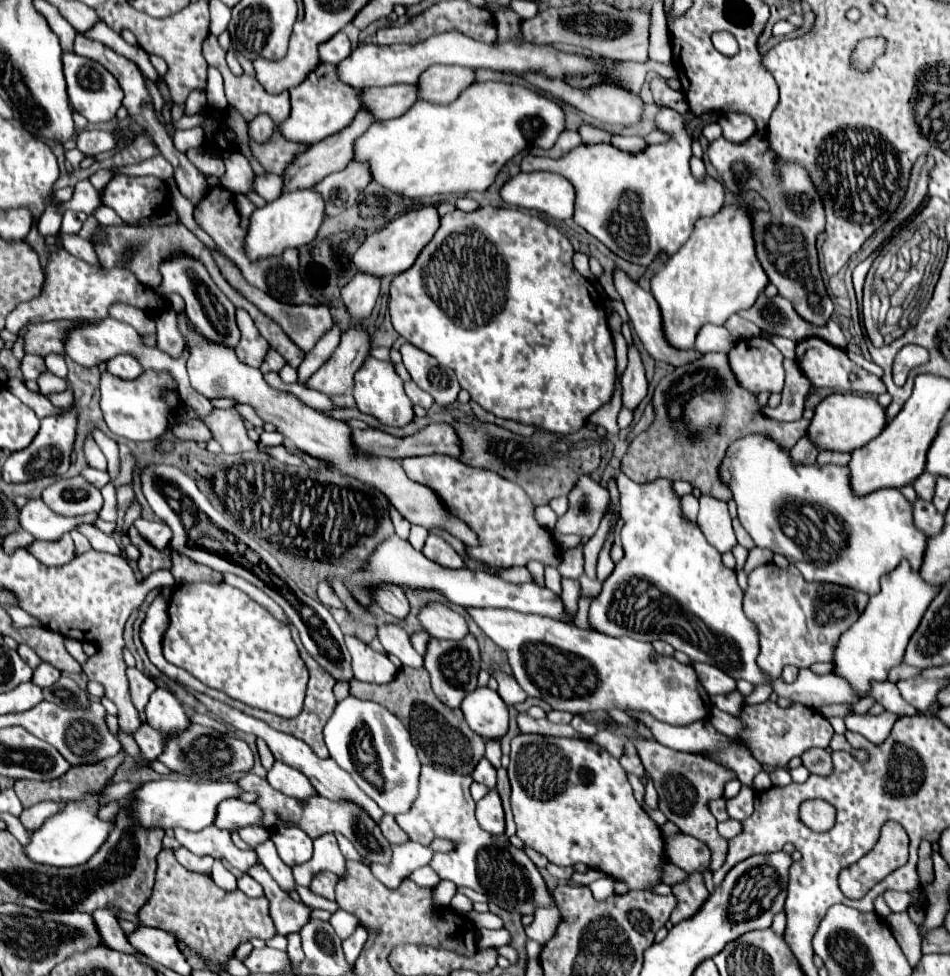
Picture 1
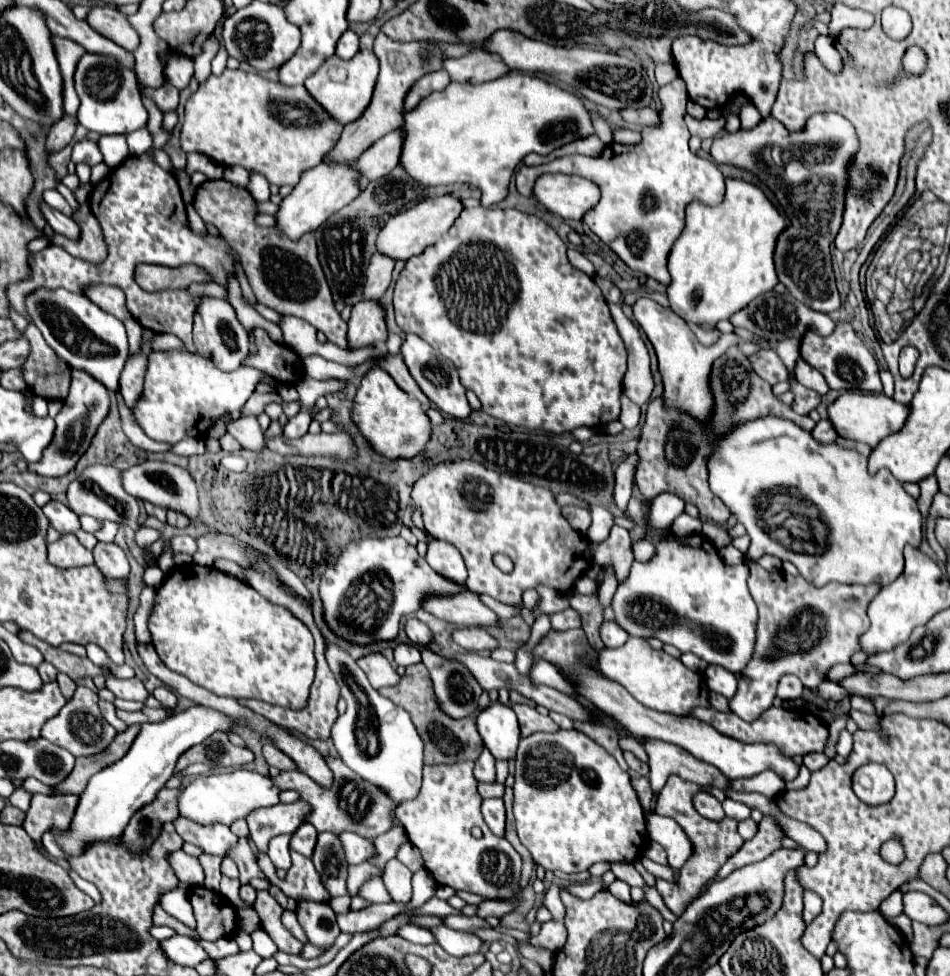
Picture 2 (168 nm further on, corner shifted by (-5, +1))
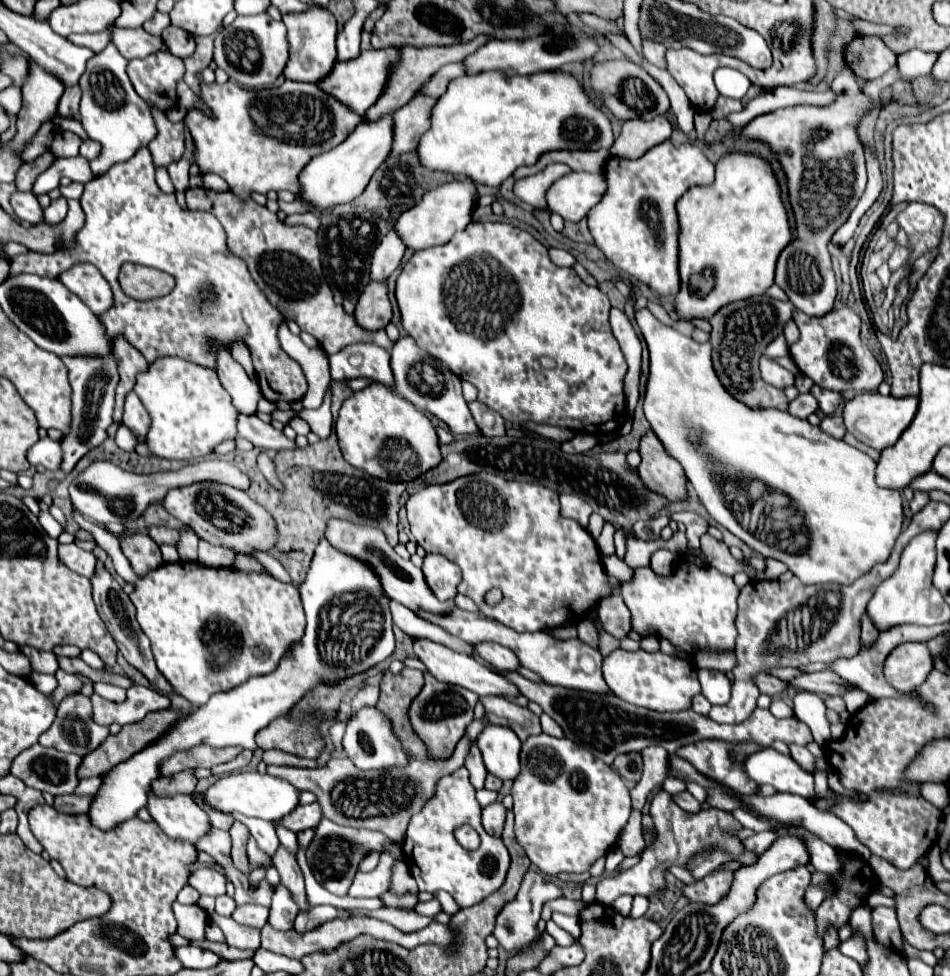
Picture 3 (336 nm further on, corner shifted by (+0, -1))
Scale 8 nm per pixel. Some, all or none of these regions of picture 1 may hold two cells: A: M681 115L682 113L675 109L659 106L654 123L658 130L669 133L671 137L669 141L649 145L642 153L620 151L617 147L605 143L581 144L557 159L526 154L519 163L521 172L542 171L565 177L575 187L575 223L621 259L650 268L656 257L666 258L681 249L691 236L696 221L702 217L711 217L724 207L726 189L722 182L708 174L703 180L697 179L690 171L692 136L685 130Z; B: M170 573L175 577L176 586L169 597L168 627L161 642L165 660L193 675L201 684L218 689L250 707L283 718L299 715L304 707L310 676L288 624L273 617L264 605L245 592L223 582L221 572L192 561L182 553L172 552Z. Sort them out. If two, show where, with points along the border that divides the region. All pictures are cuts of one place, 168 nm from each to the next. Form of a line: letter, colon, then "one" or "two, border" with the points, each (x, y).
A: one
B: two, border (222, 582), (200, 580), (176, 584)

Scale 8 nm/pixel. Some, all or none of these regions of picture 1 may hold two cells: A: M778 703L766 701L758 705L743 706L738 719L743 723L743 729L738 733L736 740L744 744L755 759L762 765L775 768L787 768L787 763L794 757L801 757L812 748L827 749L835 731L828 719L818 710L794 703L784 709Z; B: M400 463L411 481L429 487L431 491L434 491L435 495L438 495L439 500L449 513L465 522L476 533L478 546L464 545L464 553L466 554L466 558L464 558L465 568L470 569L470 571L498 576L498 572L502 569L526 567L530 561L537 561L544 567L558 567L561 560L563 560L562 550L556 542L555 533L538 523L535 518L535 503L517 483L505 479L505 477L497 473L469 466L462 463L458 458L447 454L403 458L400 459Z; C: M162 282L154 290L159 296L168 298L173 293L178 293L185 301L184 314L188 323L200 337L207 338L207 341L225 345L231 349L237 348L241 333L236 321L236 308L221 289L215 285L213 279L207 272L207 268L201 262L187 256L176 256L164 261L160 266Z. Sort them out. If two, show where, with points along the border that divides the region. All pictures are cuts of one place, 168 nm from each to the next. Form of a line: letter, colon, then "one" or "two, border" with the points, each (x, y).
A: one
B: one
C: one

